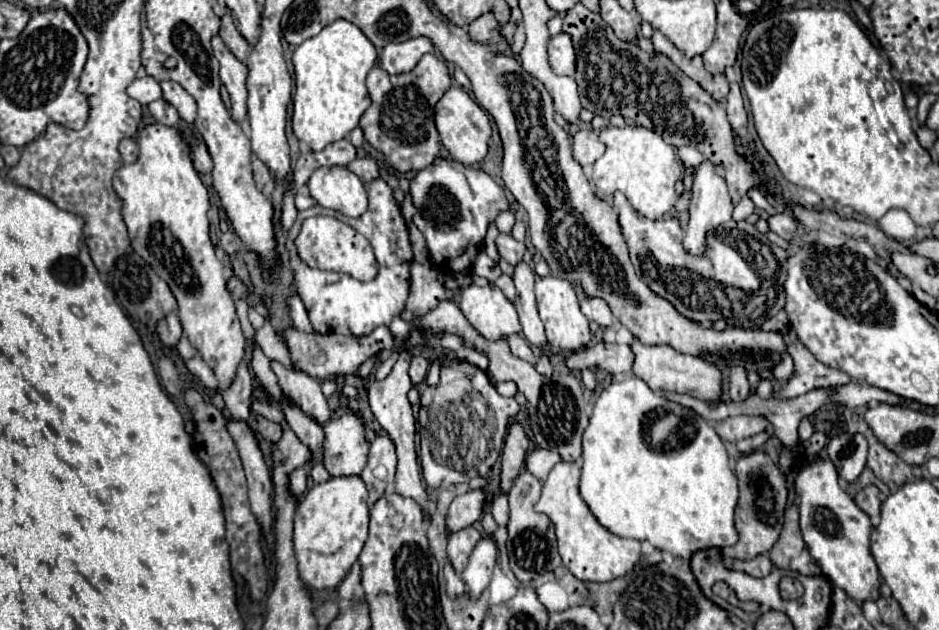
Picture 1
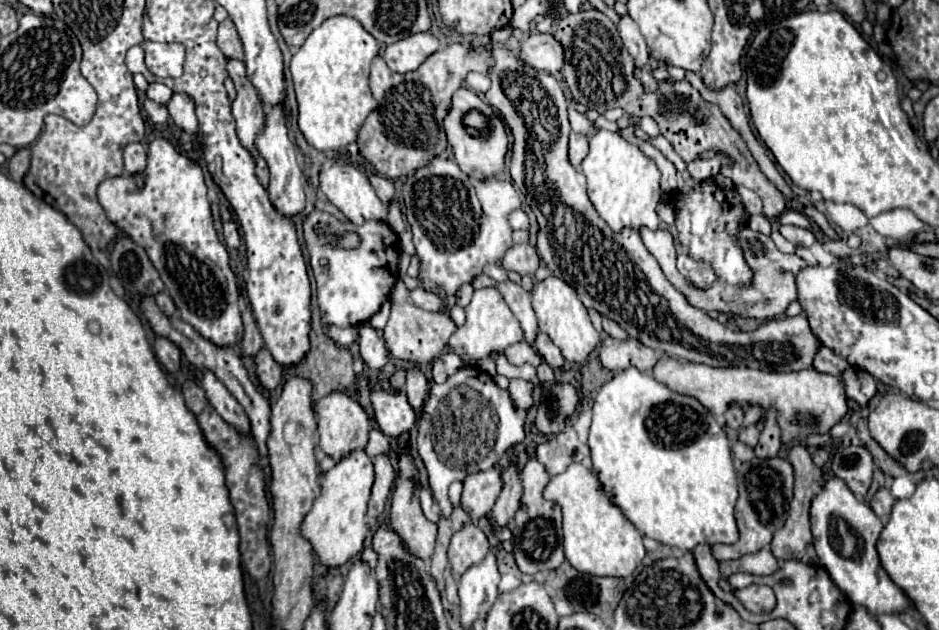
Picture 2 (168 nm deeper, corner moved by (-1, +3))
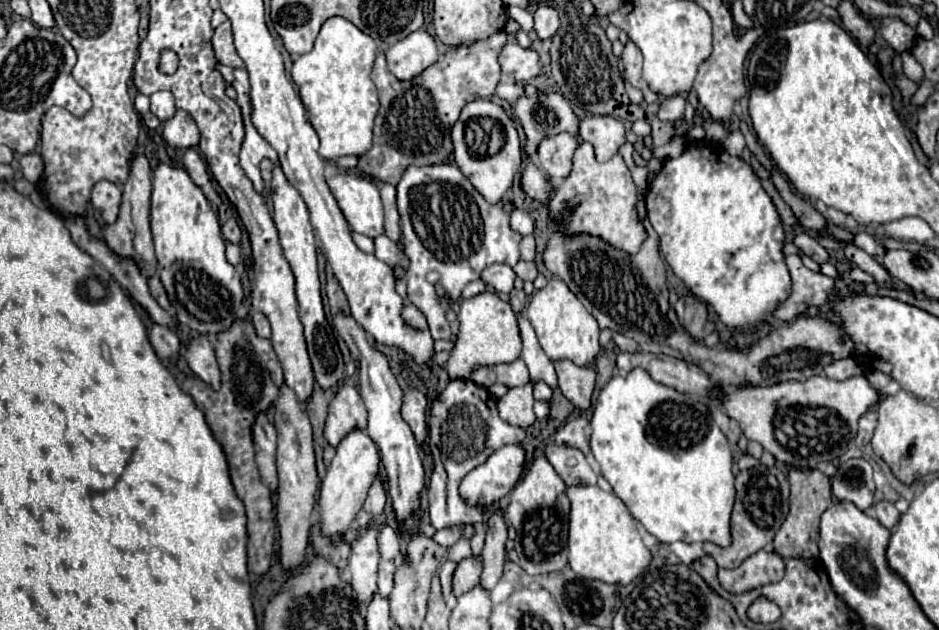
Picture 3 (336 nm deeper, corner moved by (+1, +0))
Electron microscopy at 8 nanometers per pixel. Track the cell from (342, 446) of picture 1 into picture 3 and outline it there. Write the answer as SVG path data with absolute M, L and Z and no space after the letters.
M342 385L336 391L336 397L330 403L328 419L324 437L332 447L338 447L338 443L352 431L352 429L366 429L368 413L366 407L352 385Z

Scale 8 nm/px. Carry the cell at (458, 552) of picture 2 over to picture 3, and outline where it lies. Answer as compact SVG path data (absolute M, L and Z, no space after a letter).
M468 557L462 559L454 573L454 595L460 597L462 593L468 593L478 585L482 575L482 559L480 557Z

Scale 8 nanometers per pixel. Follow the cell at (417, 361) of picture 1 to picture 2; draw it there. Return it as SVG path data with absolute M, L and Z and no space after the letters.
M416 366L408 368L408 372L406 372L406 396L408 396L408 402L412 404L414 410L422 408L426 392L428 392L428 380L426 380L424 372Z

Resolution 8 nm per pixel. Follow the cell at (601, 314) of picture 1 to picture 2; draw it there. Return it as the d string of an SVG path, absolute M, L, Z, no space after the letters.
M602 316L602 326L604 326L604 332L608 332L612 338L618 338L618 340L626 340L628 338L628 334L616 322L612 322L610 318Z

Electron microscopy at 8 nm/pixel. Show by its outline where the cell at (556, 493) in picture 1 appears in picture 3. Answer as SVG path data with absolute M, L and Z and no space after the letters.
M568 487L572 503L570 511L570 567L576 575L586 579L600 579L610 585L628 585L652 561L652 553L642 543L638 523L626 505L614 495L594 487Z

